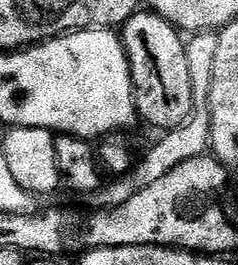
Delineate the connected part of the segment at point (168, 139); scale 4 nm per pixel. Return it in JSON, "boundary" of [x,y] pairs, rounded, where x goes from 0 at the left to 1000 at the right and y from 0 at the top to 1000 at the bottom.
{"boundary":[[[891,113],[815,128],[782,158],[777,196],[786,200],[786,230],[803,260],[811,430],[794,438],[794,449],[765,479],[744,479],[731,494],[689,498],[672,513],[681,525],[597,600],[588,589],[584,611],[538,634],[534,653],[513,657],[500,683],[475,683],[462,706],[458,694],[429,702],[424,717],[403,725],[399,736],[399,755],[408,751],[403,777],[412,785],[517,774],[517,758],[567,743],[567,728],[584,728],[618,698],[634,698],[634,683],[685,668],[697,653],[718,653],[718,638],[735,638],[735,623],[769,623],[769,608],[803,608],[819,592],[857,585],[882,566],[887,442],[878,438],[878,408],[866,400],[866,389],[887,351],[887,291],[903,260],[903,200],[916,189],[920,128],[899,125]]]}

